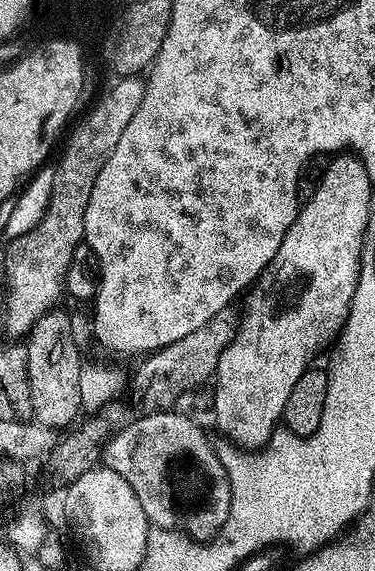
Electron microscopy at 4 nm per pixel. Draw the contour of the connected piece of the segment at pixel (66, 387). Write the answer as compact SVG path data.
M60 308L50 309L36 322L36 326L28 333L26 342L33 421L42 428L57 432L68 425L71 427L79 419L78 414L81 415L83 409L80 398L80 374L84 367L71 320Z

